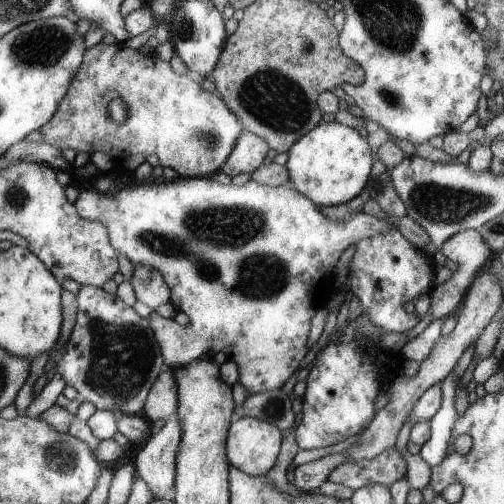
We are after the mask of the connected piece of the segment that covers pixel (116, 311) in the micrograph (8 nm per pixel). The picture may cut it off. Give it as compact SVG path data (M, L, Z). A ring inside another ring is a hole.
M91 285L80 286L76 294L78 304L77 319L65 344L66 351L57 364L57 370L62 374L68 386L74 387L80 402L94 404L96 409L122 412L128 415L144 413L145 403L148 401L149 391L161 373L166 370L161 349L155 339L150 322L141 318L132 307L126 306L120 298L110 295L101 287Z

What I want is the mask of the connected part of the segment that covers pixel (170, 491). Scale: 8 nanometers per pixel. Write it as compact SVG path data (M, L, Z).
M172 414L166 420L164 427L155 436L149 437L142 450L135 455L133 466L137 476L144 480L152 490L155 498L174 502L175 500L175 465L180 442L182 441L181 421L177 414Z

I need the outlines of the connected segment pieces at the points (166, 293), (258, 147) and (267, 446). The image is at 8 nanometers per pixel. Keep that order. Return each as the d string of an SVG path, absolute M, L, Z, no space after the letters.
M133 264L132 284L137 301L156 311L161 304L171 300L171 293L162 274L147 265Z
M244 130L221 172L232 179L241 173L252 174L263 165L268 150L268 144L262 138Z
M235 413L228 431L228 440L225 442L226 455L229 462L245 474L252 477L265 476L274 464L280 450L280 430L273 423L263 422L253 417L240 417Z

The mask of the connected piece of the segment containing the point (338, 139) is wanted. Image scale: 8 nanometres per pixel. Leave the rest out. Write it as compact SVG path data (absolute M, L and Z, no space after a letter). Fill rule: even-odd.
M336 121L323 123L290 148L285 168L289 171L290 185L318 207L341 206L358 197L366 187L372 168L372 150L358 130Z

